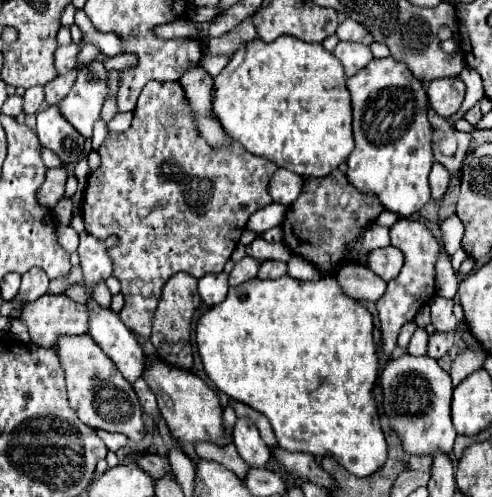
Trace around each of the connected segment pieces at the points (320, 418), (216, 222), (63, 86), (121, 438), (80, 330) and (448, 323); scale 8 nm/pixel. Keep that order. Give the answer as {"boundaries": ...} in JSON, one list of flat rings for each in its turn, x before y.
{"boundaries":[[[282,276,282,278,276,278,276,280,260,280,260,278,248,280,248,282,244,282,236,288,230,288,226,300,222,304,214,306,212,310,208,310,198,320,196,340,198,340,198,352,200,352,200,358,202,358,204,370,206,370,208,378,214,382,216,390,228,394,236,402,242,402,242,404,262,412,270,420,270,424,276,432,278,446,282,450,308,452,308,454,314,454,314,456,330,456,330,458,338,460,348,472,360,478,376,472,386,462,388,444,386,444,384,432,380,428,378,406,376,406,376,400,374,400,374,394,372,394,374,384,378,380,378,370,380,370,376,342,374,342,374,318,360,302,356,306,356,300,352,300,350,296,344,294,344,290,336,282,336,278,328,276,328,278,320,278,320,280,308,280,308,282,294,280,290,276]],[[152,80,140,92,132,126,120,134,108,132,98,150,102,164,88,176,84,192,82,212,86,232,98,238,118,236,118,244,110,248,110,256,114,260,114,276,120,280,124,296,120,318,140,336,148,338,152,332,152,316,166,280,182,270,194,278,202,278,210,272,222,272,244,232,248,218,272,202,268,194,268,180,276,172,276,164,240,148,238,140,232,136,228,138,232,140,232,148,212,148,204,136,192,128,188,100,184,100,180,82]],[[72,70,72,72,68,72,66,76,54,78,52,82,48,82,48,84,44,86,44,100,46,100,48,104,58,104,58,102,70,92,70,88,72,88,72,84,74,84,74,80,76,80,76,74,78,74,78,70]],[[98,430,98,436,104,440,106,448,112,450,112,452,118,452,120,448,124,448,128,444,128,438,124,434,112,434,112,432,104,432,104,430]],[[46,294,26,304,20,318,28,324,32,342,42,348,54,350,60,336,88,334,88,308,64,294]],[[434,296,434,300,430,302,430,310,432,310,432,324,436,326,438,332,448,332,456,328,456,316,452,312,454,302,442,296]]]}

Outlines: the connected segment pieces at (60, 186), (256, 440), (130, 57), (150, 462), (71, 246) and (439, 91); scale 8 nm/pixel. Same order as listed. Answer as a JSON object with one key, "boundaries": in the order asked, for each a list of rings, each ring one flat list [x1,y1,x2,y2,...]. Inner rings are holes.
{"boundaries":[[[64,166,60,168,52,168,48,170,48,176,44,180,44,184,38,190,38,202,46,208,54,208,62,198,64,198,64,186,66,186,66,178,68,172]],[[238,418,234,424,234,444,240,456,254,468,262,468,270,460,270,450,262,442,258,428,248,418]],[[120,54,120,56,114,56,114,58,106,58,102,64,104,64,106,72,126,70,126,68,132,68,136,64,136,56,134,54]],[[134,454,134,462,144,470,144,472,148,472,154,480,160,480,160,478,164,478,164,476,172,476,174,478,174,470,172,470,172,466,170,466,170,462,166,460,166,458,162,458,162,456,158,456,158,454,150,454,150,456,136,456]],[[60,226,58,228,58,242,64,246,64,250,68,254,72,254,78,248,78,232,74,232,70,226]],[[460,78,432,80,428,86,428,98,436,114,450,118,460,110,460,104,464,100,464,82]]]}

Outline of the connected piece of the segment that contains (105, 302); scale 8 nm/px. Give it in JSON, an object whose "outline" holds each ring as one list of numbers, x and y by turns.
{"outline":[[102,282,102,284,98,284,98,286,94,286,92,288,92,294,94,294,94,300,98,300,102,306,110,306,110,298,112,298,112,294,108,292,108,286]]}

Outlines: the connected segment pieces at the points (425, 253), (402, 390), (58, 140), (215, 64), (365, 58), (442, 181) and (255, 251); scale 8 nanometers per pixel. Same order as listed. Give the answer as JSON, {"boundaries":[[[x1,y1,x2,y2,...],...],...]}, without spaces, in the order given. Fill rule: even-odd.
{"boundaries":[[[398,220,392,228,390,228,390,236,392,236,392,246,400,248,406,256,402,272,388,282,388,288,384,292,384,296,376,302,378,306,378,316,380,316,380,326,382,326,382,344,384,344,384,352,390,354,396,346,396,336,402,328,402,324,410,322,414,318,414,314,432,300,432,296,436,294,434,288,434,264,436,258,440,254,440,244,436,242,436,238,432,236,432,232,418,220]],[[402,356,392,360,382,376,380,386,384,392,384,410,398,432,402,446,410,454,428,454,432,456,436,450,452,452,456,428,452,428,450,402,452,402,452,380,448,372,444,372,436,360,428,356]],[[56,106,38,112,36,134,40,144,50,148,64,164,74,164,80,160,86,138,76,132,76,128,60,114]],[[204,56,202,62,200,62,200,66,204,70,208,70,210,76,218,76,228,62,230,62,230,56]],[[338,42,338,46,334,48,334,56,342,62,346,76,354,76,374,58,370,48,358,42]],[[434,164,432,172,430,172,430,192,432,192,432,200,442,202,446,192,448,192,448,182,450,182,450,172,442,166,442,164]],[[258,236,250,246,246,246,246,254,252,256,254,260,258,262,264,262,264,260,280,260,280,262,288,262,292,252,286,248,284,242,280,244,266,244,262,240,262,236]]]}

